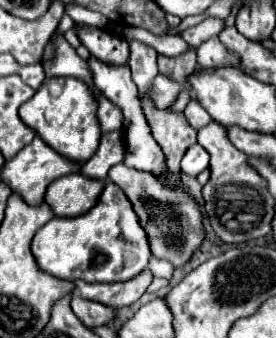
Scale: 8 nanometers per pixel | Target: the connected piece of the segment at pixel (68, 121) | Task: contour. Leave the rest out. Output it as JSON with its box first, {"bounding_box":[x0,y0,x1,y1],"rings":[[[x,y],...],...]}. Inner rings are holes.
{"bounding_box":[20,78,100,164],"rings":[[[60,78],[60,80],[48,80],[46,84],[36,90],[36,94],[20,106],[20,118],[24,124],[28,124],[52,150],[56,150],[60,156],[66,156],[68,160],[82,164],[86,162],[98,148],[100,142],[100,126],[96,120],[96,100],[92,98],[92,92],[88,86],[80,80],[72,78]],[[52,84],[60,84],[60,92],[52,92]]]}

